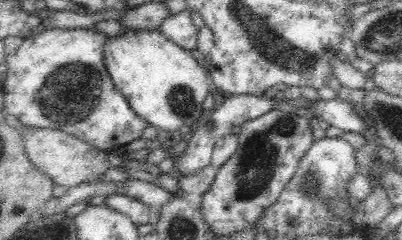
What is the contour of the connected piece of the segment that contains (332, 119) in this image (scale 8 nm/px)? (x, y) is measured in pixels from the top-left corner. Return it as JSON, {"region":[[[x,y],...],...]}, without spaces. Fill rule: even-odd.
{"region":[[[335,98],[332,100],[320,100],[316,102],[303,102],[305,106],[311,106],[317,115],[317,120],[324,120],[332,127],[338,127],[343,131],[363,133],[368,129],[356,106],[348,100]]]}

